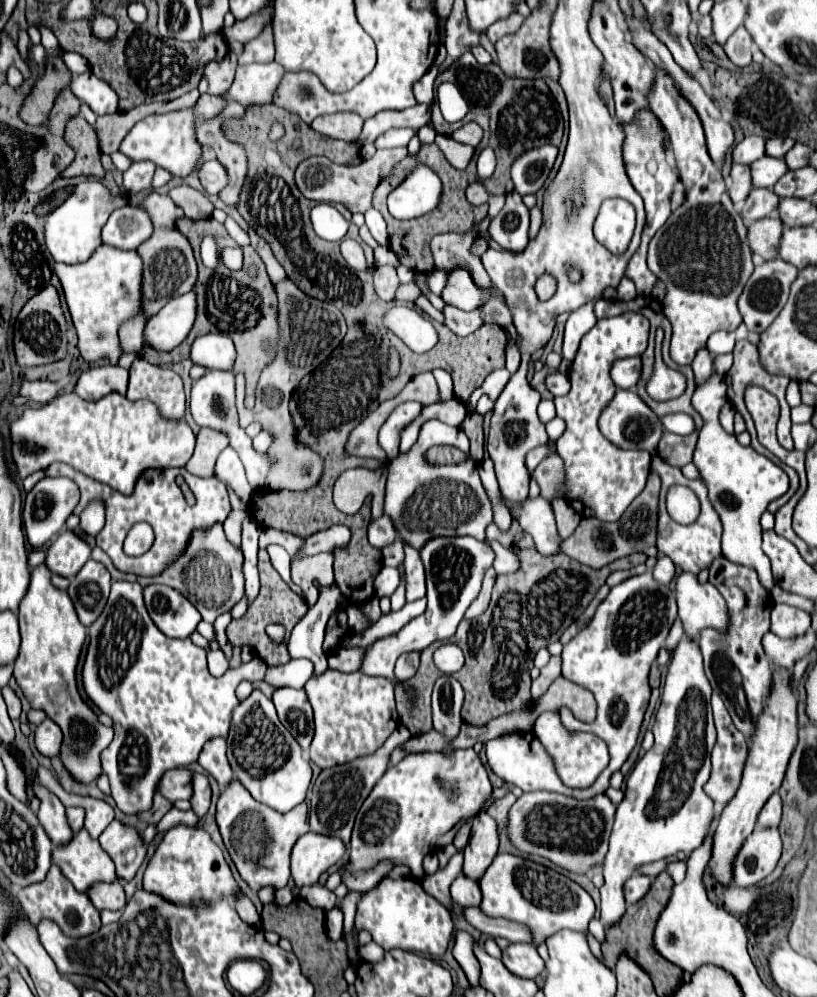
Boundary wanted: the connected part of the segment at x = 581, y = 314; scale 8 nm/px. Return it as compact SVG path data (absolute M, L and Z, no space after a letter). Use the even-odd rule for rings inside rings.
M588 303L582 309L576 309L576 311L570 313L570 317L566 321L566 331L564 331L564 349L562 349L564 365L560 367L560 371L566 371L566 365L572 363L572 357L576 355L580 339L594 325L596 325L596 317L594 317L594 311L592 311L592 303Z

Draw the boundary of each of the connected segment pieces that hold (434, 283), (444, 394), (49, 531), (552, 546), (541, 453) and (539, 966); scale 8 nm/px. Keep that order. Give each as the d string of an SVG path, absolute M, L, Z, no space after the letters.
M436 271L436 273L428 273L428 287L432 293L436 293L438 297L442 295L446 283L448 283L448 271Z
M434 369L432 371L436 381L438 381L438 389L440 389L440 401L448 401L454 397L454 387L452 387L452 377L448 371L444 369Z
M44 477L44 481L38 481L36 487L26 495L24 509L22 509L24 531L26 531L30 545L42 547L54 535L58 535L60 529L64 529L66 519L72 515L78 501L80 501L80 489L72 479L68 479L68 477Z
M542 497L536 499L526 499L522 503L510 503L506 501L508 507L516 507L512 517L518 519L520 527L532 535L534 543L538 545L540 555L550 557L560 553L560 533L556 527L556 517L552 511L552 505L544 501Z
M554 443L532 449L532 453L528 453L528 457L526 457L526 461L528 461L528 469L534 471L536 465L538 465L542 459L546 459L548 455L552 455L552 453L556 453L556 445L554 445Z
M512 943L502 955L502 963L524 979L536 979L544 971L544 959L538 955L536 947L528 943Z

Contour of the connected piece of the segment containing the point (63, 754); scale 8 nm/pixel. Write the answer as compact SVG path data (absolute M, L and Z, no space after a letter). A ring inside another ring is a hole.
M38 565L30 573L28 593L20 601L18 619L22 645L14 661L14 677L22 687L32 709L42 709L50 719L54 719L62 733L64 745L60 749L60 759L66 769L80 781L92 783L102 773L100 751L110 745L112 729L98 723L94 711L82 701L76 687L76 665L80 649L86 637L86 627L76 617L72 599L66 591L56 589L50 581L52 571L46 565Z

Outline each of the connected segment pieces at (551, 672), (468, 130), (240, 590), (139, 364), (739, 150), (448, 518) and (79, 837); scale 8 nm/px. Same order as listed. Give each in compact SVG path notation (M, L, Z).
M552 657L550 663L546 667L542 667L540 677L532 683L532 697L538 697L540 693L544 693L544 689L548 689L548 685L560 675L560 667L562 667L560 657Z
M470 122L456 130L451 137L461 143L476 148L483 137L483 130L476 122Z
M214 523L208 529L194 529L192 537L188 541L186 551L172 561L160 575L156 577L138 577L138 575L130 575L130 573L122 573L118 571L110 557L100 551L98 547L92 549L92 559L102 561L106 565L106 569L110 571L112 579L124 579L124 581L138 581L142 587L152 585L152 583L162 583L168 585L176 591L180 591L184 597L188 597L192 601L192 605L202 613L202 619L208 623L214 623L216 617L220 613L230 611L240 597L244 595L244 575L242 575L242 551L236 549L224 535L224 529L220 523Z
M138 359L130 367L130 383L126 397L130 401L152 401L164 419L182 421L186 417L184 383L172 369L150 365Z
M746 137L742 143L734 147L734 163L750 165L766 155L766 137Z
M430 419L420 427L418 441L408 455L398 455L390 461L384 509L394 519L400 539L416 549L438 535L472 535L484 541L486 525L492 521L492 505L482 487L476 463L466 461L458 465L432 467L424 461L424 451L428 451L430 445L453 446L464 453L470 451L470 441L462 429Z
M86 829L76 833L72 845L64 845L64 849L54 847L52 861L60 865L64 877L68 877L80 893L86 893L94 883L120 881L112 857Z

